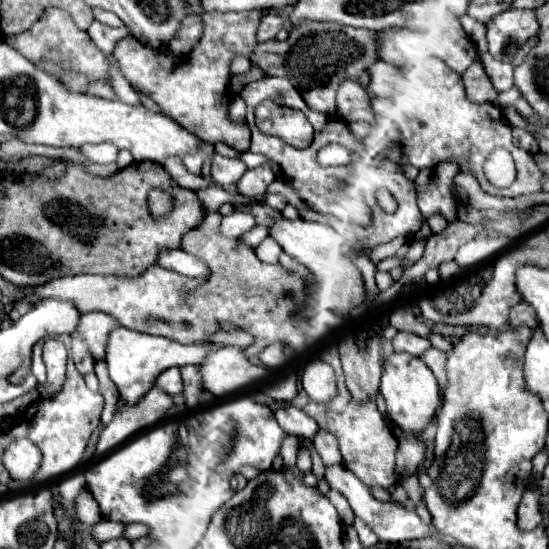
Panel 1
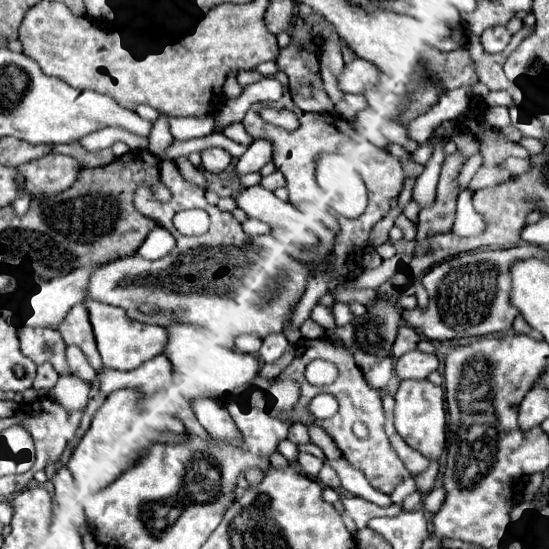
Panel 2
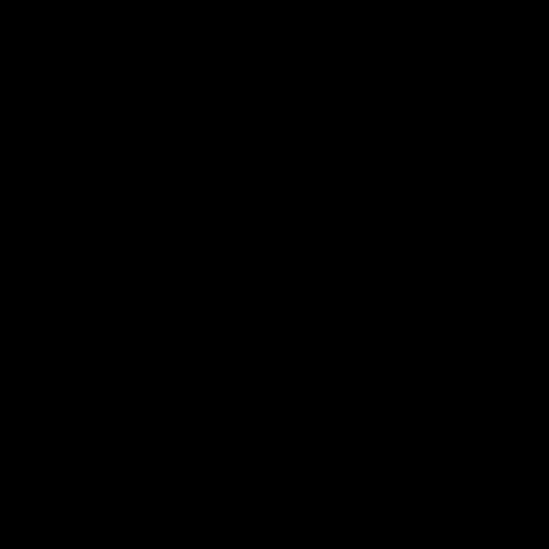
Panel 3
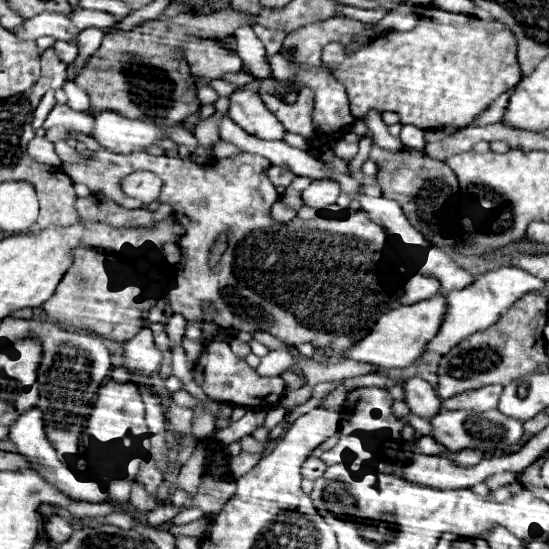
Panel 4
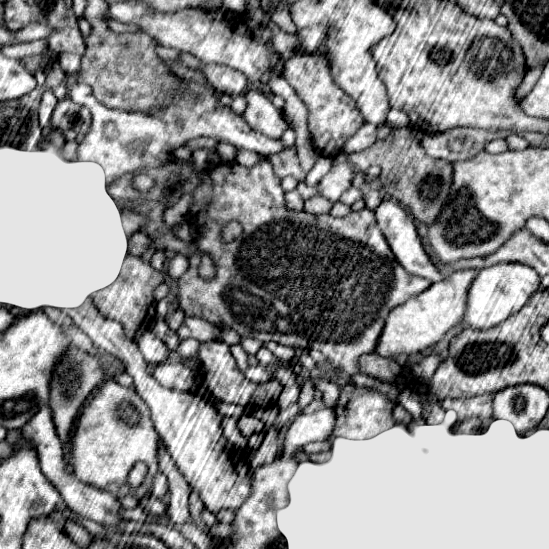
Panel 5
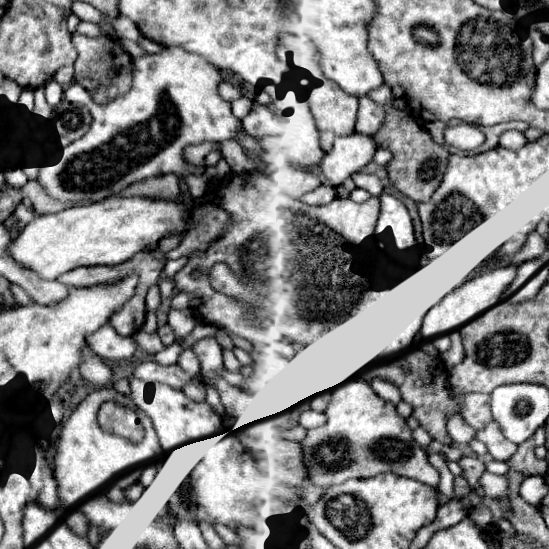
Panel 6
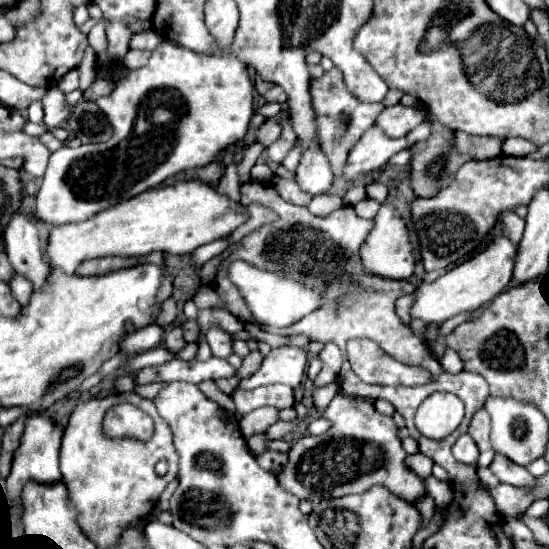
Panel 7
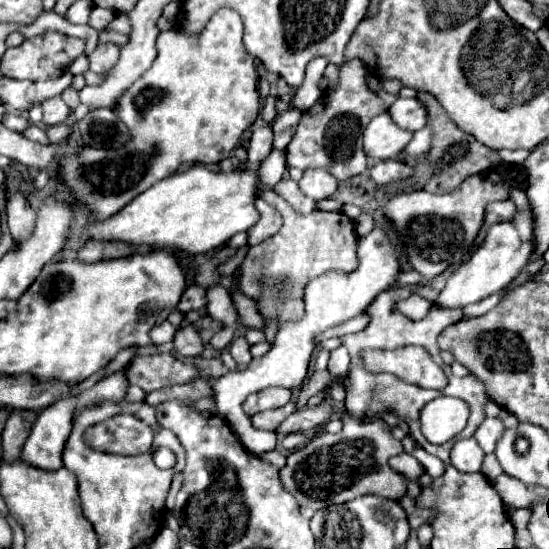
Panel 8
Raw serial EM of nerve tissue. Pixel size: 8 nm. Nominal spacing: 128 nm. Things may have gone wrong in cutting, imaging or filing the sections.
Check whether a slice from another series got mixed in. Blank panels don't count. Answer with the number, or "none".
none

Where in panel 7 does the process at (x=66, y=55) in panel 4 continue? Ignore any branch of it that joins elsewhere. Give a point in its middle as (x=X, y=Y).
(x=69, y=83)

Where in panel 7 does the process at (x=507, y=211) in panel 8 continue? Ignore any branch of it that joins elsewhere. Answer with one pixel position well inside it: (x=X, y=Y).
(x=512, y=225)

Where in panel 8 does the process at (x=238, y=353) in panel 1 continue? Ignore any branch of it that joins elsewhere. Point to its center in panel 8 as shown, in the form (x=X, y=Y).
(x=508, y=247)

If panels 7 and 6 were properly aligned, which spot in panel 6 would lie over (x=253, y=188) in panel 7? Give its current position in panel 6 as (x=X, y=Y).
(x=247, y=192)

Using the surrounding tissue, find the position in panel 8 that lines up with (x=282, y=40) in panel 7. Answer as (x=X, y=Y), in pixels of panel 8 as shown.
(x=282, y=40)

